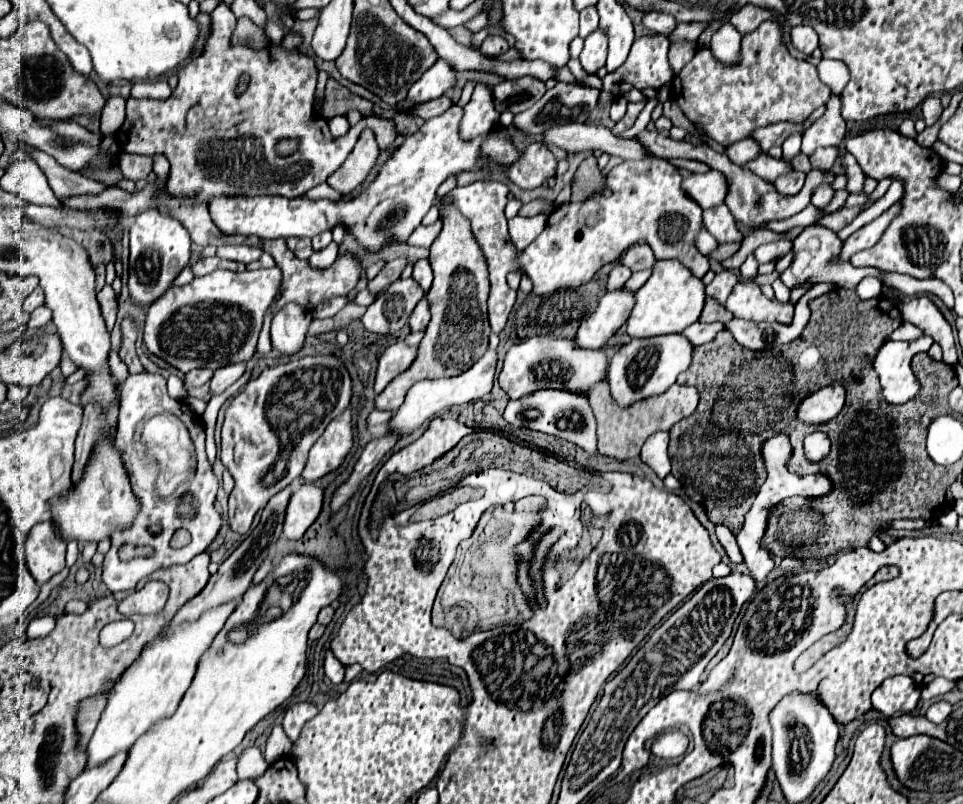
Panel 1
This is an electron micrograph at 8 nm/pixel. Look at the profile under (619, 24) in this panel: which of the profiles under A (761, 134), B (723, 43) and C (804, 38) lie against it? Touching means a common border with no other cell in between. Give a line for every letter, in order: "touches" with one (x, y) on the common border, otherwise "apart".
A: apart
B: apart
C: apart

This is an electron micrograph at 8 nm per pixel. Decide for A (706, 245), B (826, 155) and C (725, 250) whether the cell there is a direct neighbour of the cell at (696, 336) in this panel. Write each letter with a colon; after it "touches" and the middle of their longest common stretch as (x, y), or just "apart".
A: apart
B: apart
C: apart

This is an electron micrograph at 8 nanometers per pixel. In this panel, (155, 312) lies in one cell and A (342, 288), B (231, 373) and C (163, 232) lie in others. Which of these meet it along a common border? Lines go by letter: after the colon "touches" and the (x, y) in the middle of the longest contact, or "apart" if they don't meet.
A: touches (269, 306)
B: touches (229, 364)
C: touches (157, 299)

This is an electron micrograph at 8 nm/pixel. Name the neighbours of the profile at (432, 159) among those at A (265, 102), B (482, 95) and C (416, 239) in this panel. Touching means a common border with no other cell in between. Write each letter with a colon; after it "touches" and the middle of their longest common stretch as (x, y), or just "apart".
A: touches (256, 195)
B: touches (459, 132)
C: touches (412, 231)

